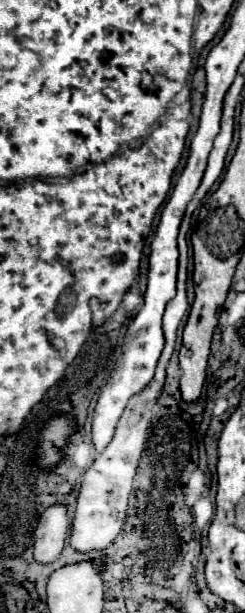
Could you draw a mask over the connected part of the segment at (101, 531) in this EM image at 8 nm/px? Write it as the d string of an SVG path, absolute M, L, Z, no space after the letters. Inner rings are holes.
M179 242L179 274L177 274L177 296L167 304L165 314L163 314L163 334L165 334L165 348L163 354L157 362L157 370L153 380L139 392L135 394L119 424L115 430L115 436L111 440L111 444L105 448L105 452L101 456L97 456L97 460L93 462L93 466L85 472L83 478L83 486L79 490L79 498L77 498L77 510L73 516L73 530L71 530L71 538L69 544L77 550L77 552L93 552L93 550L105 550L121 532L123 522L125 522L125 514L127 514L127 500L129 500L129 492L131 492L131 484L133 484L133 476L137 472L137 464L143 452L143 444L149 432L149 422L151 422L151 406L157 402L161 390L163 390L163 382L165 382L165 368L167 362L173 354L175 348L175 340L177 340L177 328L189 308L187 304L187 294L185 294L185 280L187 280L187 242Z

